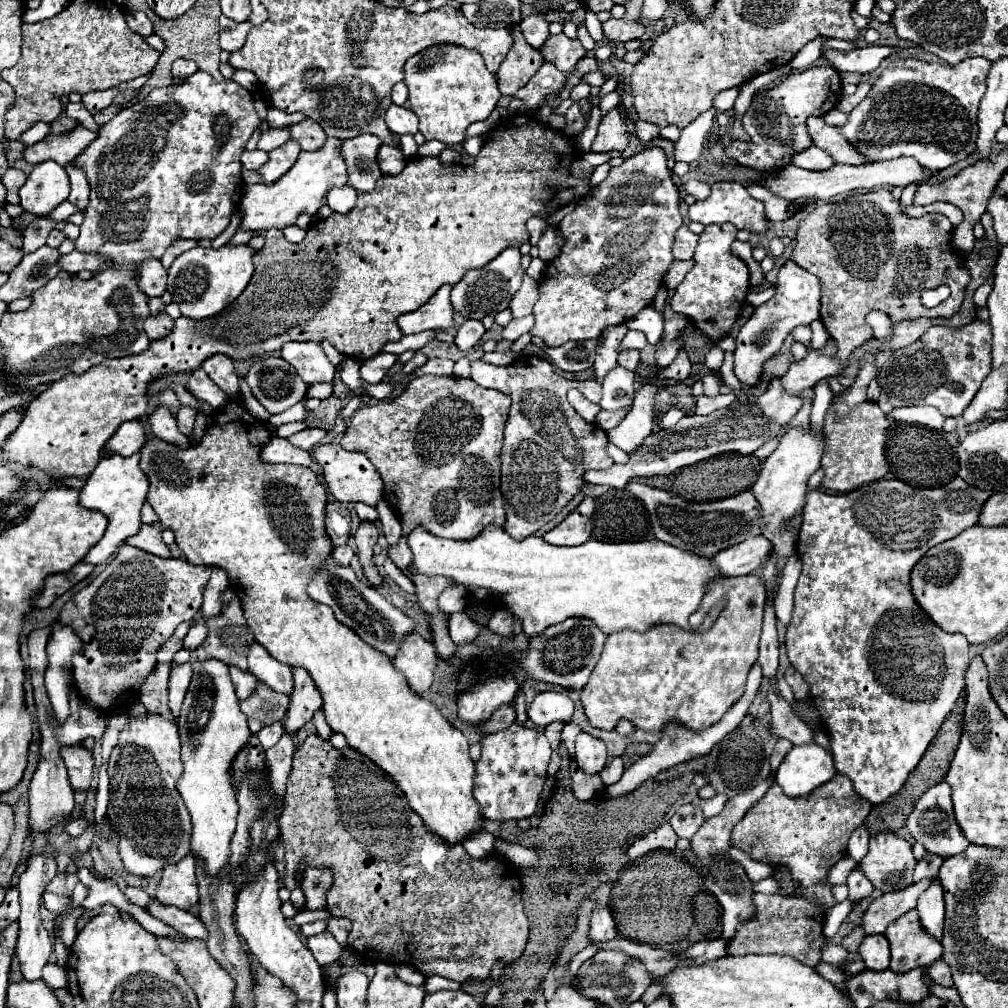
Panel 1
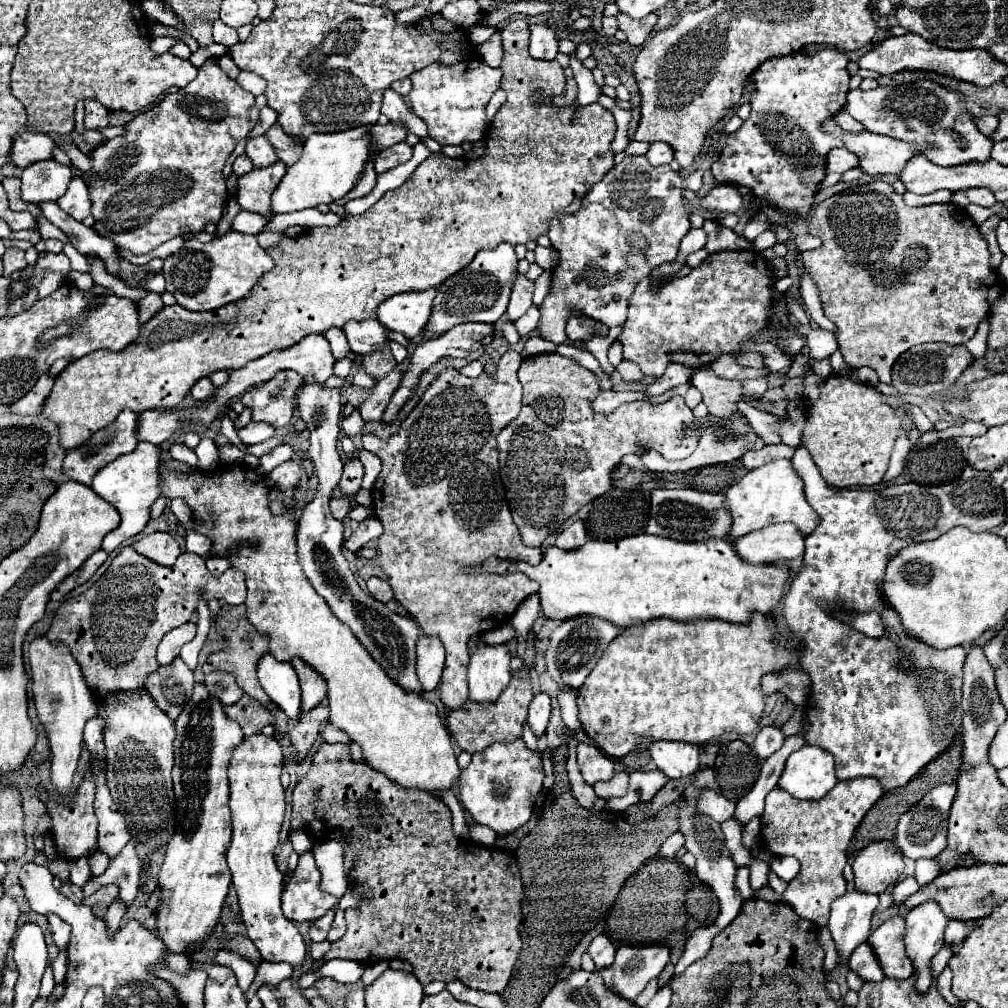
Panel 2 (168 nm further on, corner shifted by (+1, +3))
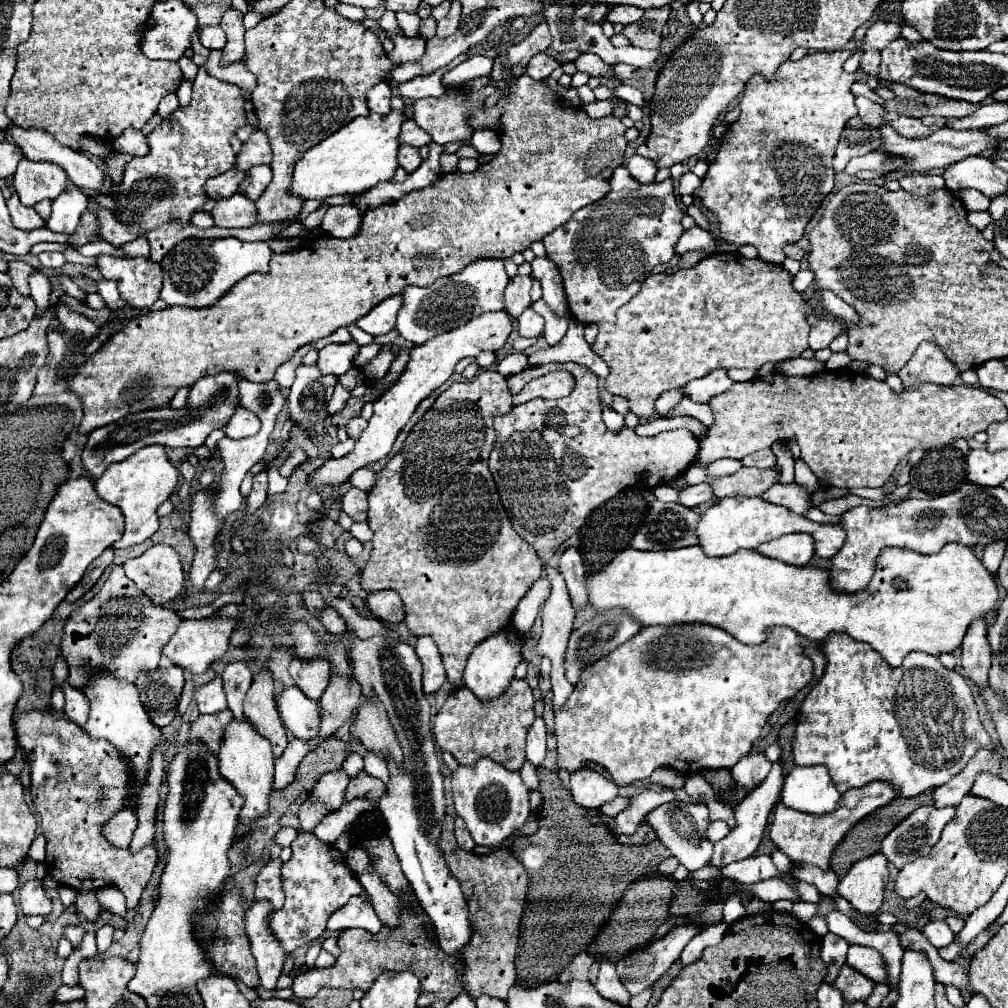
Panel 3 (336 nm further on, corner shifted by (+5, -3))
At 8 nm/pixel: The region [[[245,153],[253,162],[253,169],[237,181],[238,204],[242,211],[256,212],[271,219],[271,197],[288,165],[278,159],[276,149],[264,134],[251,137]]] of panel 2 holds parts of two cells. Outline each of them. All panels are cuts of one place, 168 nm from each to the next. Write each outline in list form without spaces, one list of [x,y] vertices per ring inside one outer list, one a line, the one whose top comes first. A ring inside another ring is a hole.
[[[264,134],[251,137],[245,145],[245,153],[253,162],[253,167],[265,167],[274,164],[278,159],[276,149],[270,143],[269,136]]]
[[[277,159],[274,164],[253,167],[250,172],[240,176],[236,197],[242,211],[256,212],[271,219],[271,197],[287,168],[285,162]]]

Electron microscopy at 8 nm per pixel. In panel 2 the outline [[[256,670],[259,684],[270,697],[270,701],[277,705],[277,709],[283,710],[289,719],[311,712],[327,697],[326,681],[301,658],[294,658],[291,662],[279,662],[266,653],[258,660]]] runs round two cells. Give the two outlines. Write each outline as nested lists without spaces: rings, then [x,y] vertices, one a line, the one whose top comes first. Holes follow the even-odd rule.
[[[269,653],[258,660],[257,678],[270,701],[286,713],[287,718],[301,715],[301,689],[291,662],[279,662]]]
[[[294,658],[291,664],[299,679],[301,714],[307,714],[327,697],[327,684],[324,678],[301,658]]]

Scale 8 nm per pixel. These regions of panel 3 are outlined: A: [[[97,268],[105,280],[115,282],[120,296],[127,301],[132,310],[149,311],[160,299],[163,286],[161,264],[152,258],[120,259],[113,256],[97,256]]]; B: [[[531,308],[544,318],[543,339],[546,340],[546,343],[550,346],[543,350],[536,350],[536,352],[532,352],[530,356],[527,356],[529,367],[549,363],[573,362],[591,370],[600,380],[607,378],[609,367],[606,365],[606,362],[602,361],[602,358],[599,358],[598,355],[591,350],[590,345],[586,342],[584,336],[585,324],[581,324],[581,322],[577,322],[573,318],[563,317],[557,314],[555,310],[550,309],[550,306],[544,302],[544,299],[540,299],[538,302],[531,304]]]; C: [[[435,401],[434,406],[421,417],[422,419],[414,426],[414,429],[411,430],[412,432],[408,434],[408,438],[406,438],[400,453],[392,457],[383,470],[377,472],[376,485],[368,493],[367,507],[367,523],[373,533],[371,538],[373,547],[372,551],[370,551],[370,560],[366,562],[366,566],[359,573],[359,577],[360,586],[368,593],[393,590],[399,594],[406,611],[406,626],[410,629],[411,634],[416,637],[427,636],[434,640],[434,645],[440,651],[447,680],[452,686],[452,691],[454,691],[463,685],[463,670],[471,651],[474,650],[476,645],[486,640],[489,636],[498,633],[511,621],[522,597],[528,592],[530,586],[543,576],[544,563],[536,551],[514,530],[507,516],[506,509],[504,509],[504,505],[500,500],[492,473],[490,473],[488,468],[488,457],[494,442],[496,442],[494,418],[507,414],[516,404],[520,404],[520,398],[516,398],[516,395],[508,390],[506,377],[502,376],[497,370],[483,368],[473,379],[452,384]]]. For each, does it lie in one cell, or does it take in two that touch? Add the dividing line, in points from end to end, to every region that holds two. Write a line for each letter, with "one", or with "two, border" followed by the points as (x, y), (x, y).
A: one
B: two, border (571, 318), (560, 341), (550, 346)
C: one

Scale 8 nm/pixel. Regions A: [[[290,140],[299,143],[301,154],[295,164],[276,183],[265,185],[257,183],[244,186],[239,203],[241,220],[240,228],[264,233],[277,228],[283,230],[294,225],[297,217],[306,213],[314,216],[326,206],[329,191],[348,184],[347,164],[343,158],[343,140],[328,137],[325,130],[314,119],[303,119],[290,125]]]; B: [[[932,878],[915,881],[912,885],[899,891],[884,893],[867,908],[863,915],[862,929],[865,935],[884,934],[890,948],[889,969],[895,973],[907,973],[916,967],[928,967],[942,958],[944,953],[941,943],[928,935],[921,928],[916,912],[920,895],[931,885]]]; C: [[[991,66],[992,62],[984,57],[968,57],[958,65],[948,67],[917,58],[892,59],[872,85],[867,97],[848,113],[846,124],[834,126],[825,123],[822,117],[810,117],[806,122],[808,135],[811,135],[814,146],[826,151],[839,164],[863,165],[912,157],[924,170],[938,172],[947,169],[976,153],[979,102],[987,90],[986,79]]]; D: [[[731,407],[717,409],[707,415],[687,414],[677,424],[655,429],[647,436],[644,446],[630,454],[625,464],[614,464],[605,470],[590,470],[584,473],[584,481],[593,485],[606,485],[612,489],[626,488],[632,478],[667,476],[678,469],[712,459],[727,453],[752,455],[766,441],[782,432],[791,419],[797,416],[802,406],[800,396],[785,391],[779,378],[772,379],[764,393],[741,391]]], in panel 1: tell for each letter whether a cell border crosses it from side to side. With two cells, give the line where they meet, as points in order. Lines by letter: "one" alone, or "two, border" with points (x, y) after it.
A: two, border (327, 136), (315, 150), (302, 150)
B: two, border (915, 910), (911, 909), (897, 916), (884, 929), (884, 933)
C: two, border (838, 126), (842, 135), (851, 145), (873, 161)
D: one

